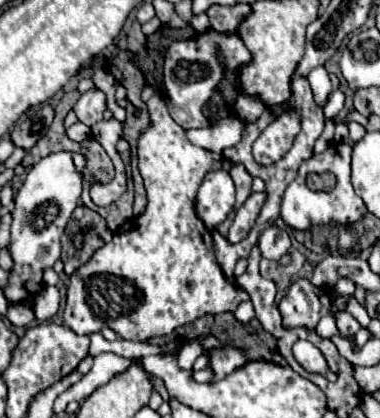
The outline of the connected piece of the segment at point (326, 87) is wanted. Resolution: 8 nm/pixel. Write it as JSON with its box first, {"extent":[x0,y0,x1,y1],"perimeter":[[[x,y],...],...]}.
{"extent":[307,66,331,106],"perimeter":[[[321,66],[321,68],[315,68],[309,76],[307,76],[309,84],[311,84],[311,90],[313,90],[313,98],[317,102],[317,106],[325,106],[327,100],[329,100],[329,94],[331,94],[331,80],[329,80],[329,74],[327,70]]]}

